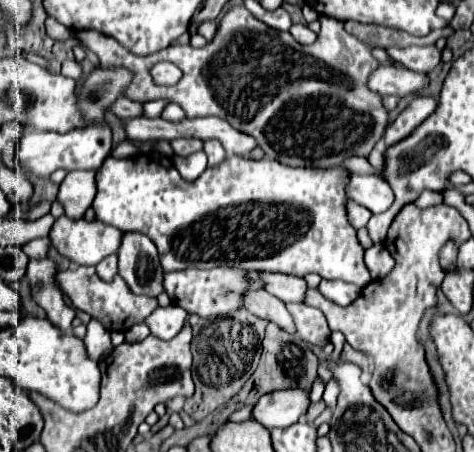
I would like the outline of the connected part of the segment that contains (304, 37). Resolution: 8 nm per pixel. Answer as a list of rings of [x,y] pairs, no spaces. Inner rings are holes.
[[[292,25],[292,27],[290,27],[290,35],[292,35],[298,43],[304,43],[304,45],[310,45],[312,41],[316,41],[316,33],[312,33],[306,25]]]

